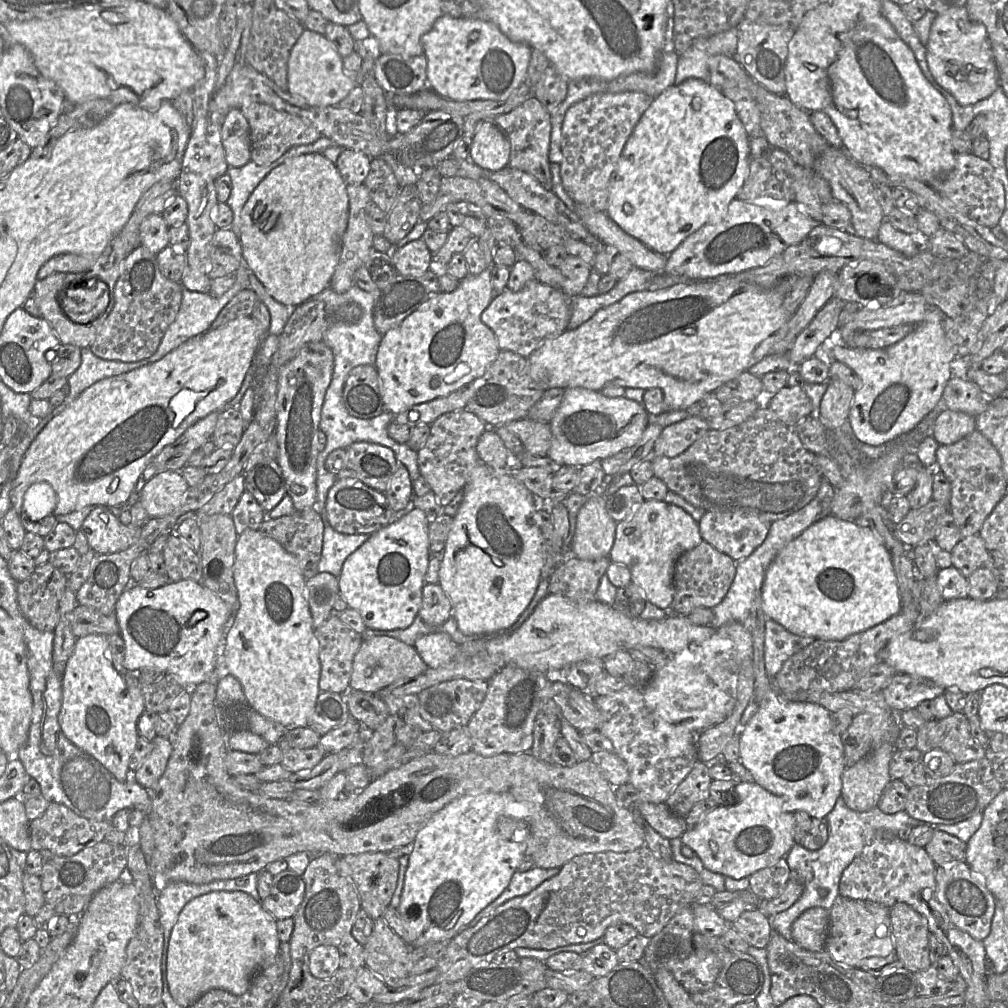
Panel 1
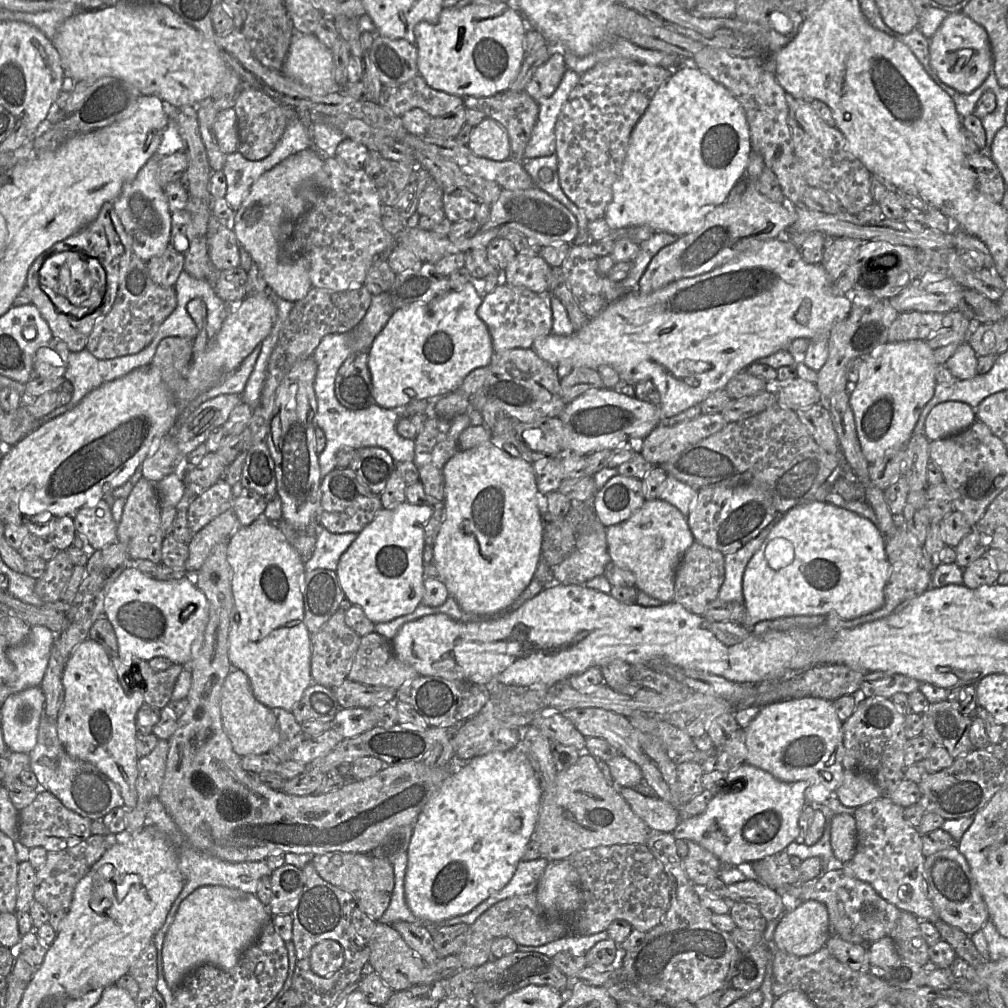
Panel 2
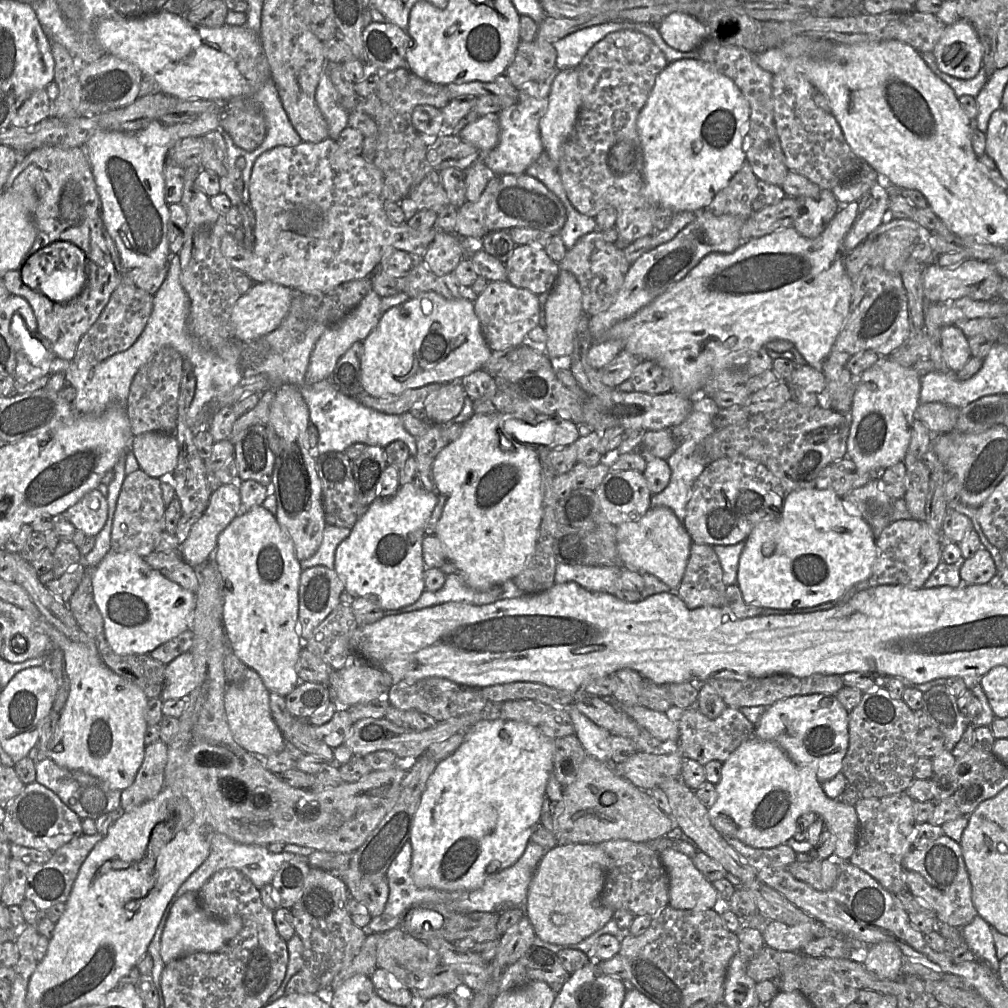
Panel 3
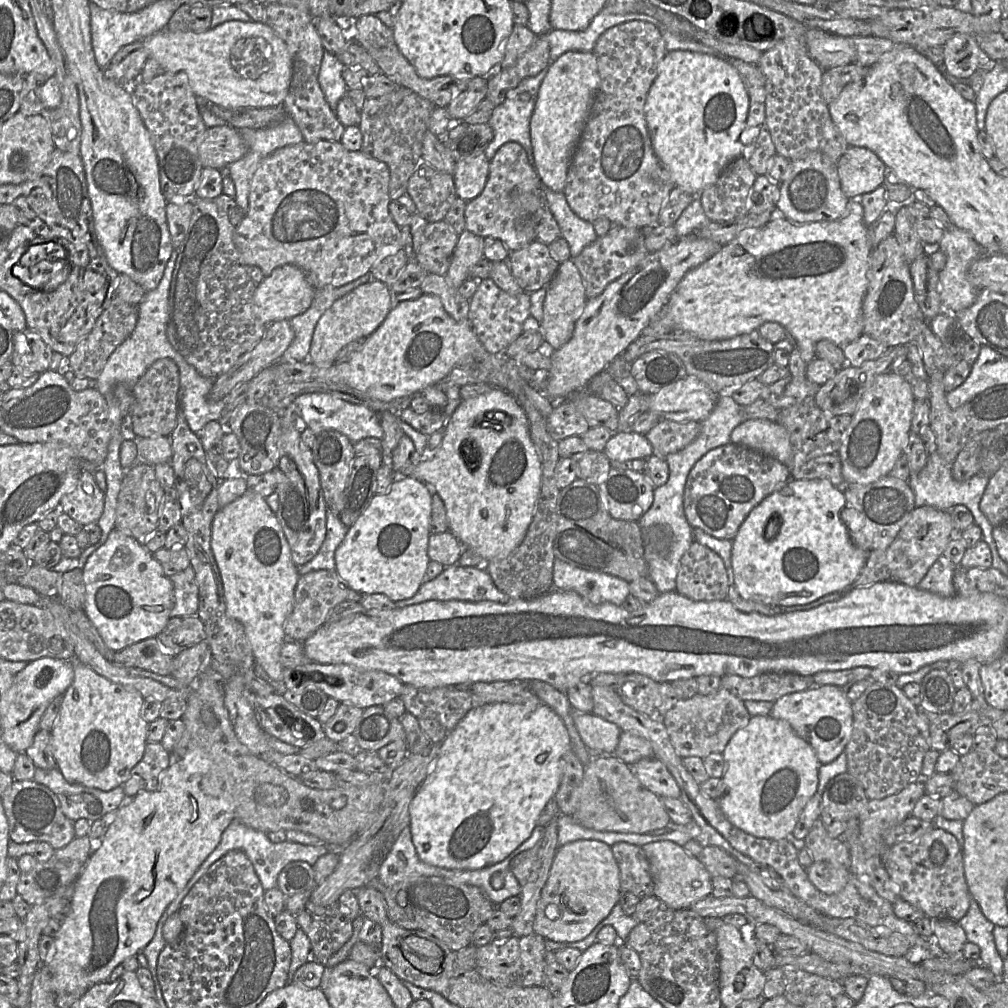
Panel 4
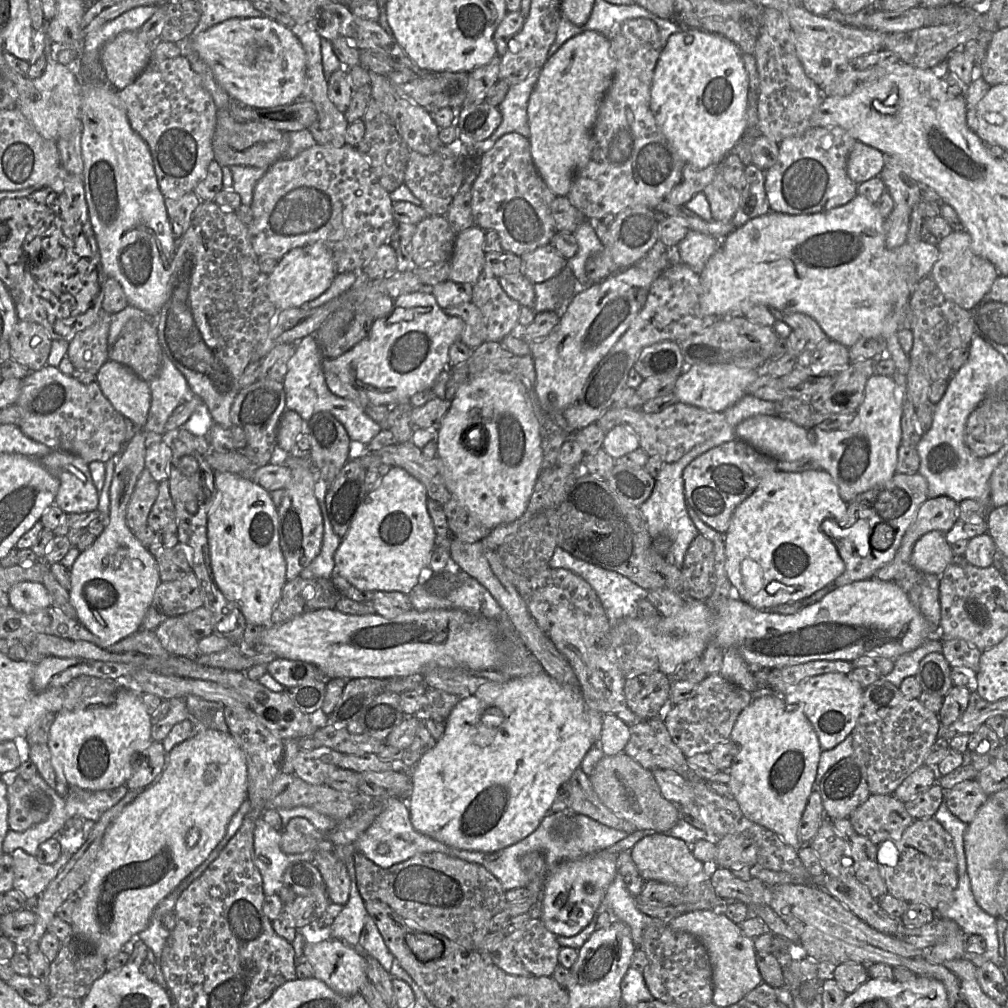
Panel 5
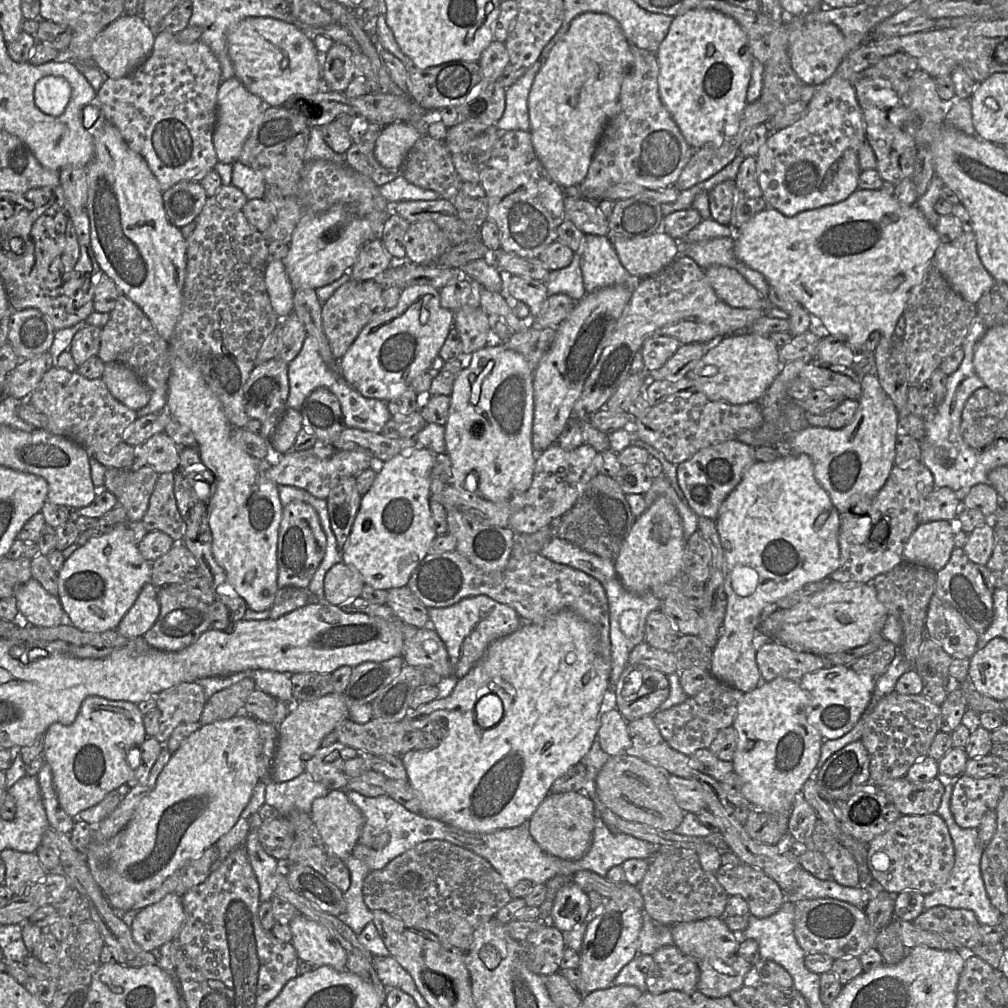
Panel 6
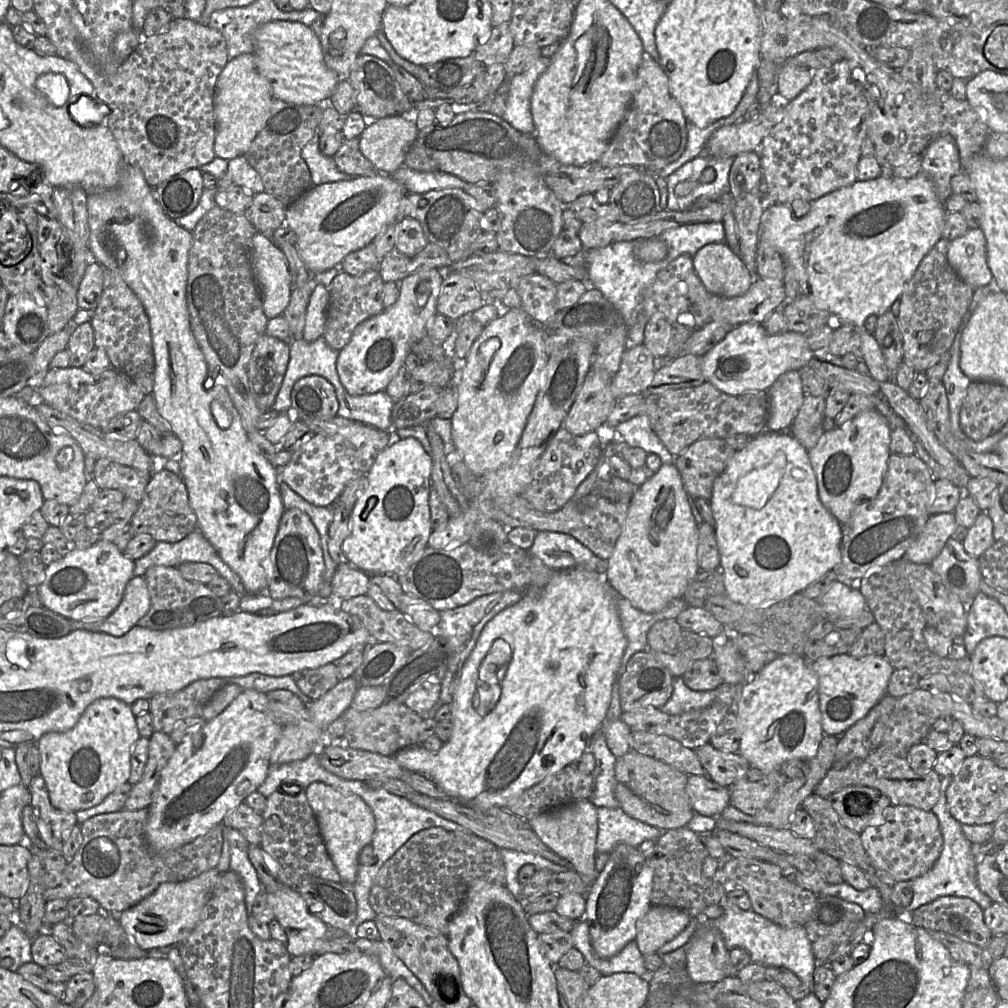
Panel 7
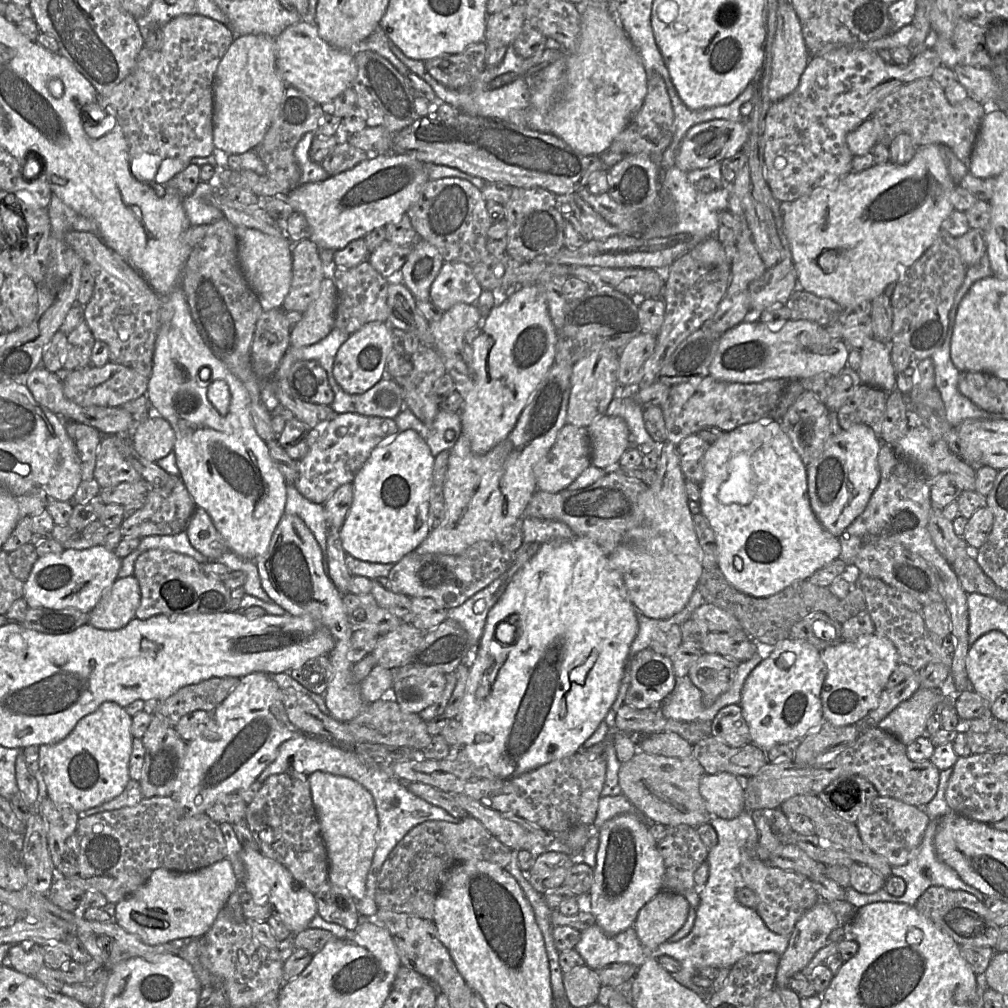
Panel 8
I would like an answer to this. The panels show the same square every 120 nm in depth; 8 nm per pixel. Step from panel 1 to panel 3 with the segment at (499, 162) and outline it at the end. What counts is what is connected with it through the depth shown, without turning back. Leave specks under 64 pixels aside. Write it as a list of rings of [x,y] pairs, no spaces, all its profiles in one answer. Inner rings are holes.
[[[485,115],[463,128],[458,137],[483,152],[494,149],[500,138],[500,125],[496,115]]]

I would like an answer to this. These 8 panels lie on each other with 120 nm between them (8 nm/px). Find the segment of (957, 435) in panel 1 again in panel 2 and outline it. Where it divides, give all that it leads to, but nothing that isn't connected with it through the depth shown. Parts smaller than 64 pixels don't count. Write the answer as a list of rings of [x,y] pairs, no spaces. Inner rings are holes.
[[[948,401],[936,405],[925,421],[924,434],[929,441],[960,433],[977,421],[975,410],[963,402]]]

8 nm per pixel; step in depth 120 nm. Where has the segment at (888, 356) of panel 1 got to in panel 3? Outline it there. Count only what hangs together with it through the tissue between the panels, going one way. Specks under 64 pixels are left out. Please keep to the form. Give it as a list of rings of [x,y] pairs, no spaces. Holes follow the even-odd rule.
[[[888,356],[878,361],[856,378],[856,388],[849,413],[850,432],[847,441],[847,457],[857,468],[867,473],[881,473],[882,470],[903,462],[911,439],[915,412],[920,403],[920,376],[911,366],[902,366]]]

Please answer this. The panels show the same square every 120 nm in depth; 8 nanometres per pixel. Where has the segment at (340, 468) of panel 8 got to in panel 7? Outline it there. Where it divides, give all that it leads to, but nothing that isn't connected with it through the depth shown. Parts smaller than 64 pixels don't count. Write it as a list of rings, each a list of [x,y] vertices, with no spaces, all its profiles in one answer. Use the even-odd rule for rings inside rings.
[[[364,423],[349,425],[332,436],[314,434],[292,453],[285,466],[278,468],[278,476],[309,503],[331,507],[351,480],[368,473],[378,454],[389,444],[388,431]]]

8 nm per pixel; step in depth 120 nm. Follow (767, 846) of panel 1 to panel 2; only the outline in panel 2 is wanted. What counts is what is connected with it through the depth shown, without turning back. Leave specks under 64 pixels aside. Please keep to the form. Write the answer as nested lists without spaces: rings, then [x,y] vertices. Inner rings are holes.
[[[742,763],[726,774],[726,781],[721,791],[710,800],[706,810],[697,816],[682,817],[673,831],[676,840],[693,841],[715,855],[724,866],[737,867],[742,863],[749,863],[784,850],[787,845],[795,841],[799,833],[799,817],[803,807],[807,804],[805,789],[807,781],[783,782],[769,772]],[[724,785],[730,785],[731,791],[723,791]]]

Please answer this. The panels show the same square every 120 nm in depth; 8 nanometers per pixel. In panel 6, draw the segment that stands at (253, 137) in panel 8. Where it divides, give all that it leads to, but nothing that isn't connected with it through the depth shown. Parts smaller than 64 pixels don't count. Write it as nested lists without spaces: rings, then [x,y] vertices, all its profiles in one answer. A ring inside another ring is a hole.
[[[233,76],[220,83],[217,91],[217,118],[213,132],[213,144],[218,161],[232,164],[239,160],[244,142],[262,114],[264,106],[262,99],[251,93],[237,77]]]

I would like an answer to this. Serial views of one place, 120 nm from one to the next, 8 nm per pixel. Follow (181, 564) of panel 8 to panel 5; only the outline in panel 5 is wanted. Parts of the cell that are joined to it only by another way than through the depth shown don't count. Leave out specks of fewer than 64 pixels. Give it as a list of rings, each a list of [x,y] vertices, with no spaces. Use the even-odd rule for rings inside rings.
[[[181,616],[166,617],[154,630],[161,645],[171,654],[195,660],[200,654],[198,642]]]

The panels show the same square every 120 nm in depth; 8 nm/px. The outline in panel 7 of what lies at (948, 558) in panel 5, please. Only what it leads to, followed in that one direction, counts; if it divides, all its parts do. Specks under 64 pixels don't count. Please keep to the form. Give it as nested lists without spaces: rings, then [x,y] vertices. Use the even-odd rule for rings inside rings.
[[[954,512],[931,515],[903,558],[916,564],[930,565],[953,536],[956,527]]]

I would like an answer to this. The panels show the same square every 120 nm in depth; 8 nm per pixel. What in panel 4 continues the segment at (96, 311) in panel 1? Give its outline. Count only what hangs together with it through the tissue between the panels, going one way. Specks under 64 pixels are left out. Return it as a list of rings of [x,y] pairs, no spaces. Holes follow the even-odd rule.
[[[55,241],[32,245],[14,266],[13,273],[29,286],[53,290],[69,273],[67,251]]]

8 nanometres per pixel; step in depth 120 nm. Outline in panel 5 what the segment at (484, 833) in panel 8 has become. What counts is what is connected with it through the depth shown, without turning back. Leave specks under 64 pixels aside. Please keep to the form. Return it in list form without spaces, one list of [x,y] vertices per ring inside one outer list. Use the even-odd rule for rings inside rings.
[[[355,852],[354,865],[357,888],[364,902],[380,901],[388,905],[406,923],[414,923],[431,932],[436,932],[467,950],[477,950],[489,933],[491,919],[503,911],[508,903],[506,891],[501,883],[484,866],[441,852],[419,853],[387,869],[377,866],[363,854]]]

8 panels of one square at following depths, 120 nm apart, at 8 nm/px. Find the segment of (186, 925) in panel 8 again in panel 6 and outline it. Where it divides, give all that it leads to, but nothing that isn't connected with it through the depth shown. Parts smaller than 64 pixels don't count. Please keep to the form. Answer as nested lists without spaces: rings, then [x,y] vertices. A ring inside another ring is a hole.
[[[168,894],[159,902],[137,912],[130,929],[134,941],[151,952],[163,944],[172,942],[186,919],[182,897]]]

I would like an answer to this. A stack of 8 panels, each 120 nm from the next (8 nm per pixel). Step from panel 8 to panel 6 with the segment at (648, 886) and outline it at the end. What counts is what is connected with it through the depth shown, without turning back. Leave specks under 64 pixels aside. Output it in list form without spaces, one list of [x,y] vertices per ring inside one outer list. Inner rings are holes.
[[[607,900],[602,910],[588,924],[580,951],[580,964],[584,993],[605,989],[613,985],[620,970],[638,955],[638,939],[643,923],[644,909],[621,900]]]

